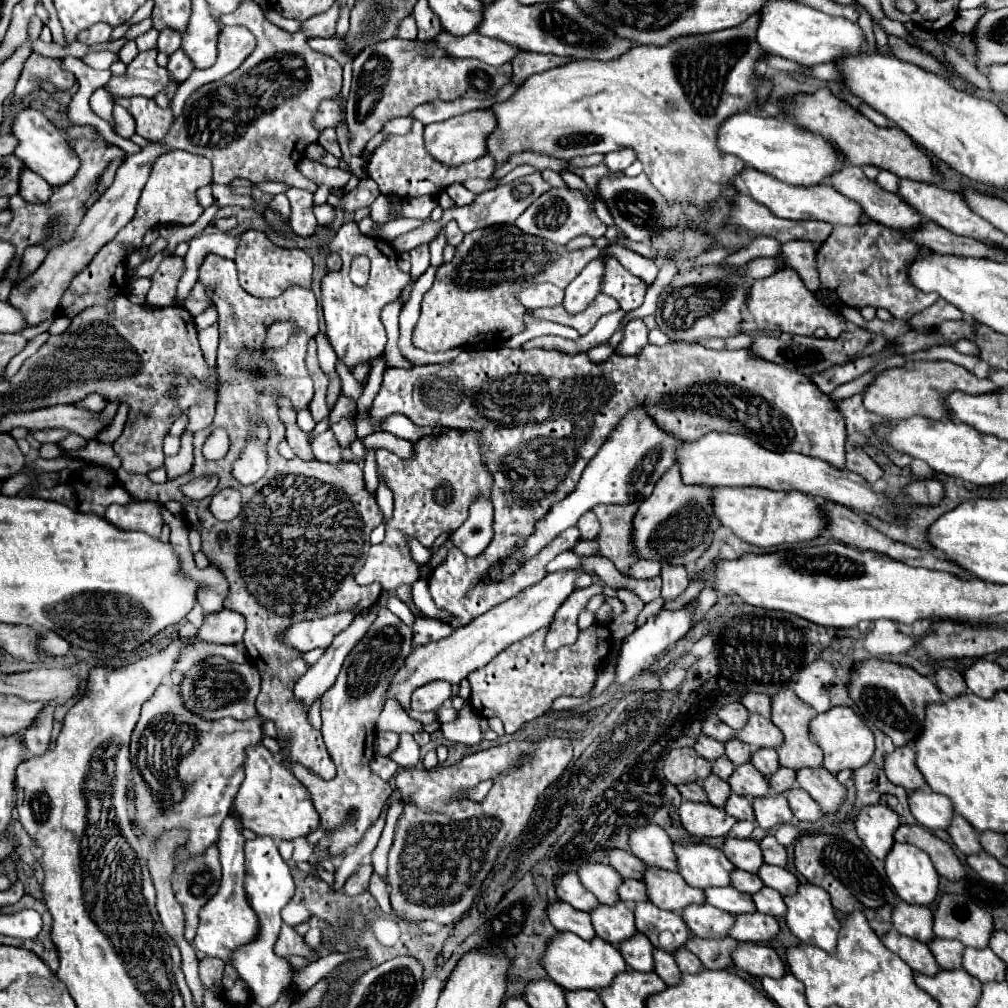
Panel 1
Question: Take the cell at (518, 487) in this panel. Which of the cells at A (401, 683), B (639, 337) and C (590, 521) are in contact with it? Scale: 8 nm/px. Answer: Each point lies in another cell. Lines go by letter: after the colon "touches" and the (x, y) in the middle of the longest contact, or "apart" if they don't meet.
A: touches (502, 601)
B: touches (630, 355)
C: touches (578, 531)

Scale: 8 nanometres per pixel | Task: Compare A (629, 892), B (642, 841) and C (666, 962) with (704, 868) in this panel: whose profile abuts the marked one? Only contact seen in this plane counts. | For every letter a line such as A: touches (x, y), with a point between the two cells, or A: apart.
A: apart
B: touches (676, 857)
C: apart

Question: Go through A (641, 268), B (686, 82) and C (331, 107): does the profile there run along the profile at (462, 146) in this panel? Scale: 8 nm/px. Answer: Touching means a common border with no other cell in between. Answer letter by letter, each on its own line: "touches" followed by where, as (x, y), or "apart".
A: apart
B: touches (491, 131)
C: apart

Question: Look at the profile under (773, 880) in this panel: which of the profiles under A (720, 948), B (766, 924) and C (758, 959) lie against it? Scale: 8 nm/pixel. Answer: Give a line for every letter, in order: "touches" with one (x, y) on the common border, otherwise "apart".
A: apart
B: apart
C: apart

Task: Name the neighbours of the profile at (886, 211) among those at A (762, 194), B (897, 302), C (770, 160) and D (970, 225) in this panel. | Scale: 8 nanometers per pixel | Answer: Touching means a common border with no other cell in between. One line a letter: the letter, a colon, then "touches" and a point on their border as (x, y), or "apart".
A: touches (848, 197)
B: touches (881, 224)
C: touches (833, 173)
D: touches (910, 205)

